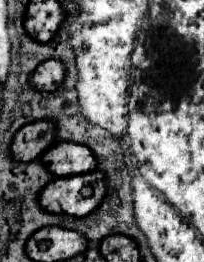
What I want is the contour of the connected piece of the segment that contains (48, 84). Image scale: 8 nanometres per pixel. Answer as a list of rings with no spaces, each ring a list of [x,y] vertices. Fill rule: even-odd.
[[[56,59],[40,63],[30,79],[32,87],[38,91],[54,91],[60,87],[62,81],[64,81],[64,65],[60,65],[60,61]]]

